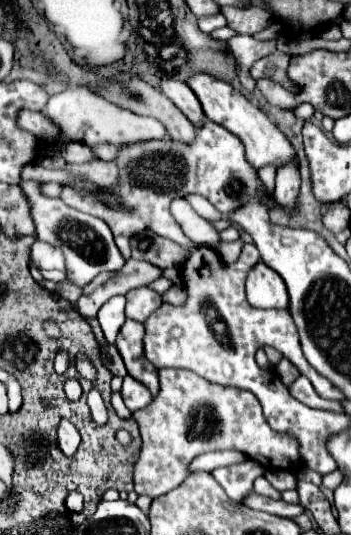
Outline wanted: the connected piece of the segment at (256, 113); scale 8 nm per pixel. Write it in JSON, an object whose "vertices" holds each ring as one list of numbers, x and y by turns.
{"vertices":[[195,74,187,80,187,84,191,86,191,90,197,94,205,116,215,122,221,124,223,128,227,128,229,132,237,134,241,138,241,142,245,144,245,154,247,160,255,166,261,168,265,164,275,164,281,166,283,162,289,162,291,158,295,158,295,150,289,144,289,140,279,132,279,128,269,120,267,114,263,114,253,102,249,102,239,90,235,90,231,84,217,80,209,74]]}

